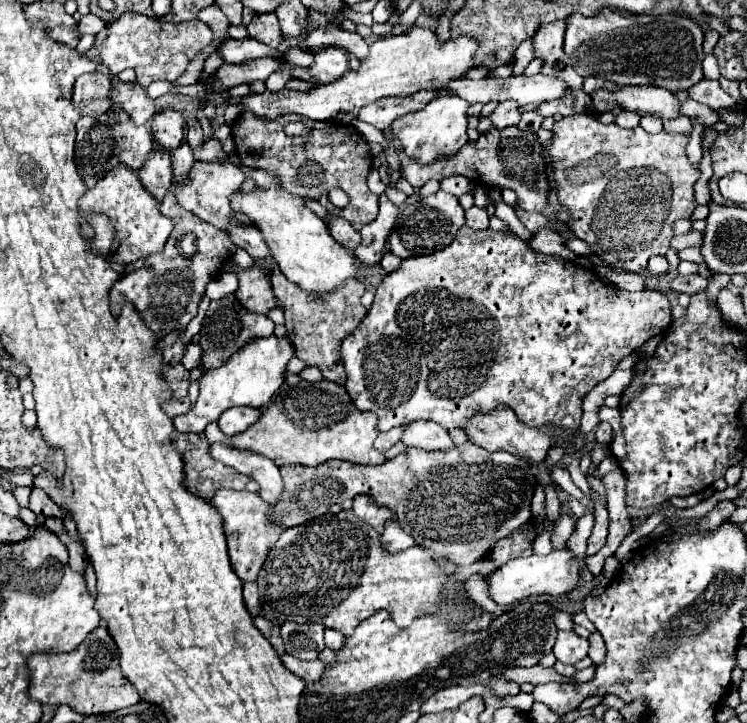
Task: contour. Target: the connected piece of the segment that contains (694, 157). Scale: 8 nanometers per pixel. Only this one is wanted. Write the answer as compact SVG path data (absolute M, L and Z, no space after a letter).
M692 120L692 126L694 126L694 130L692 130L692 134L690 134L690 142L688 142L688 146L686 146L686 154L688 154L688 158L690 158L694 164L698 164L698 162L702 160L700 140L702 140L704 126L702 126L700 122L696 122L696 120Z

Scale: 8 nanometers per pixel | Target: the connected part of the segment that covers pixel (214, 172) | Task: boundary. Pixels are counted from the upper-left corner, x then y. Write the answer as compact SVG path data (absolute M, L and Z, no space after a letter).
M194 162L190 170L190 184L178 188L176 198L180 206L186 208L188 212L214 224L220 230L228 230L230 218L234 214L230 206L230 198L240 188L242 182L244 182L244 172L230 162Z

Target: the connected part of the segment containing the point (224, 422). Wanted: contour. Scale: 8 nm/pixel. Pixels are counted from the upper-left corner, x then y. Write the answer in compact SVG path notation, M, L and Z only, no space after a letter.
M230 408L226 410L220 420L218 426L226 436L236 436L242 430L250 428L254 422L258 422L258 418L262 416L262 410L254 410L254 408Z

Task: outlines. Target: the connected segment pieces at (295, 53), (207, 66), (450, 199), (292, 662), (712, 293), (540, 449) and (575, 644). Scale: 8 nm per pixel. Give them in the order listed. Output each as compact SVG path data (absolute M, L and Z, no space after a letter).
M290 48L284 55L287 62L295 64L297 66L309 67L313 61L314 56L301 48Z
M218 46L218 48L206 58L203 71L208 74L213 74L222 66L222 64L224 64L224 62L222 62L222 56L220 56L220 46Z
M438 190L422 200L410 200L400 208L400 218L390 234L390 252L400 258L416 258L424 254L434 254L446 248L456 232L464 226L464 208L458 204L458 198Z
M284 654L282 656L282 662L286 664L288 670L292 670L294 674L298 674L300 678L304 678L308 684L322 678L324 670L326 670L326 664L322 660L314 660L314 662L306 662L306 660L298 660L290 654Z
M715 274L711 280L709 280L706 288L706 293L710 300L716 301L719 291L723 285L726 287L730 282L731 276L728 274Z
M498 406L488 414L478 414L470 422L470 426L466 426L464 430L470 436L470 442L474 442L486 450L492 450L492 452L494 450L506 450L510 454L522 454L522 456L530 458L532 462L544 462L546 454L552 446L552 438L546 432L542 432L540 428L526 426L522 420L516 418L514 410L510 410L508 406Z
M558 630L552 652L554 652L556 660L560 660L562 664L576 664L578 660L582 660L588 654L588 640L580 638L574 630L570 630L570 632Z

